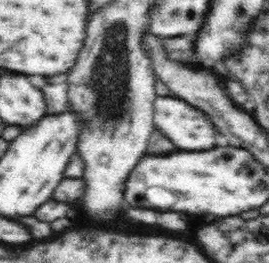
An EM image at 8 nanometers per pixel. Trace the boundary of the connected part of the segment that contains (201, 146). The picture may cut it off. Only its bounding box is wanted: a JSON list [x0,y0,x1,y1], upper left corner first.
[153,96,215,150]

